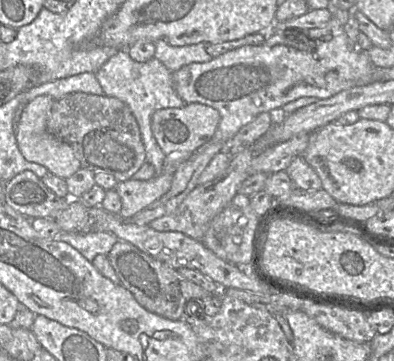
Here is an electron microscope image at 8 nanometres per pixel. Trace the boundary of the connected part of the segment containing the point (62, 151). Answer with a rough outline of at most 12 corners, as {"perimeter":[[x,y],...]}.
{"perimeter":[[40,95],[22,109],[20,152],[67,179],[81,168],[69,144],[47,130],[55,100]]}

